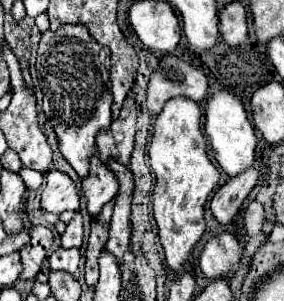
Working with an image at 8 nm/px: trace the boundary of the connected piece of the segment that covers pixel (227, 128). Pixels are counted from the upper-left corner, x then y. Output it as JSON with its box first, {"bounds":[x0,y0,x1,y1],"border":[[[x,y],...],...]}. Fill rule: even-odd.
{"bounds":[204,89,256,177],"border":[[[220,89],[206,101],[206,111],[204,111],[204,131],[210,137],[210,147],[214,153],[214,159],[218,165],[226,171],[228,177],[236,177],[244,169],[254,165],[254,149],[256,149],[256,133],[254,127],[248,121],[248,113],[242,105],[242,101],[228,93],[226,89]]]}

